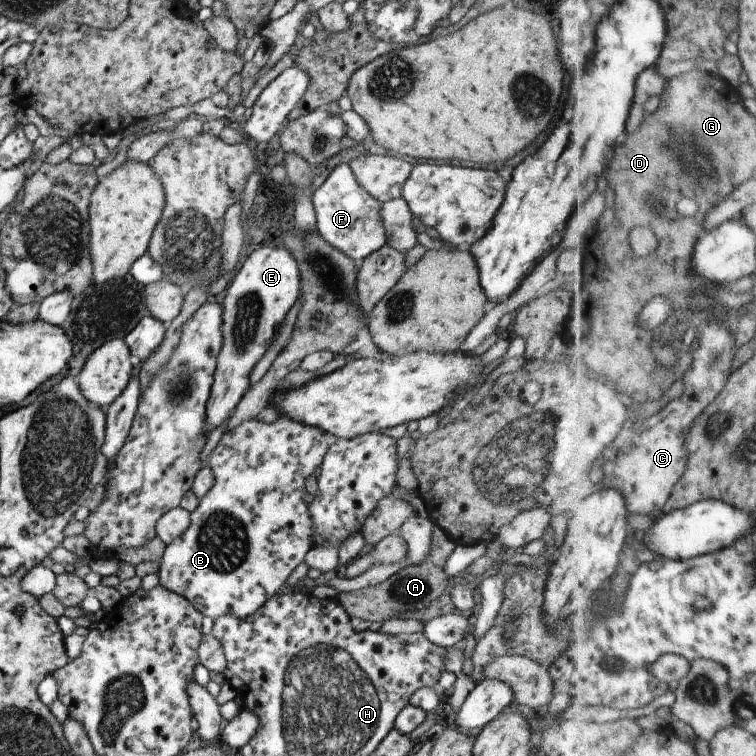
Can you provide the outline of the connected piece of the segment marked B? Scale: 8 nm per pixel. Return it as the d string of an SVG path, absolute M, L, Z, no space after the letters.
M284 415L278 417L273 423L265 423L257 418L246 420L240 426L236 426L234 430L226 431L208 456L207 464L214 473L214 486L204 498L199 499L196 510L191 512L191 523L186 528L186 532L165 546L165 551L159 563L159 571L157 572L159 584L186 598L203 616L210 616L210 618L216 619L222 614L236 614L238 618L248 618L251 614L254 614L261 606L265 605L265 602L271 596L274 596L276 592L280 592L280 589L290 577L292 570L304 561L304 556L315 546L314 540L312 540L314 524L312 524L310 514L308 514L309 504L303 499L306 493L305 482L308 477L317 472L319 466L324 462L328 449L326 434L322 429L294 422Z

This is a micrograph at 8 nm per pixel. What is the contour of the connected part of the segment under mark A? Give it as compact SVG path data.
M434 525L430 556L419 564L408 564L398 573L389 576L382 584L367 586L355 591L337 593L335 601L346 610L351 618L370 622L382 622L389 618L400 618L400 614L428 608L434 600L446 593L453 579L444 572L444 565L457 544L446 532Z

